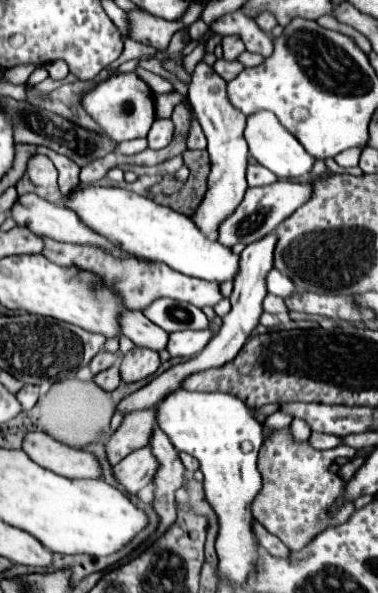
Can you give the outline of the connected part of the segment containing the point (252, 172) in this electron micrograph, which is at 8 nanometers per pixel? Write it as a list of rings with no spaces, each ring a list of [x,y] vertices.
[[[249,163],[249,167],[247,167],[247,183],[249,183],[249,187],[271,185],[273,181],[277,181],[277,177],[269,169],[261,167],[259,163]]]

